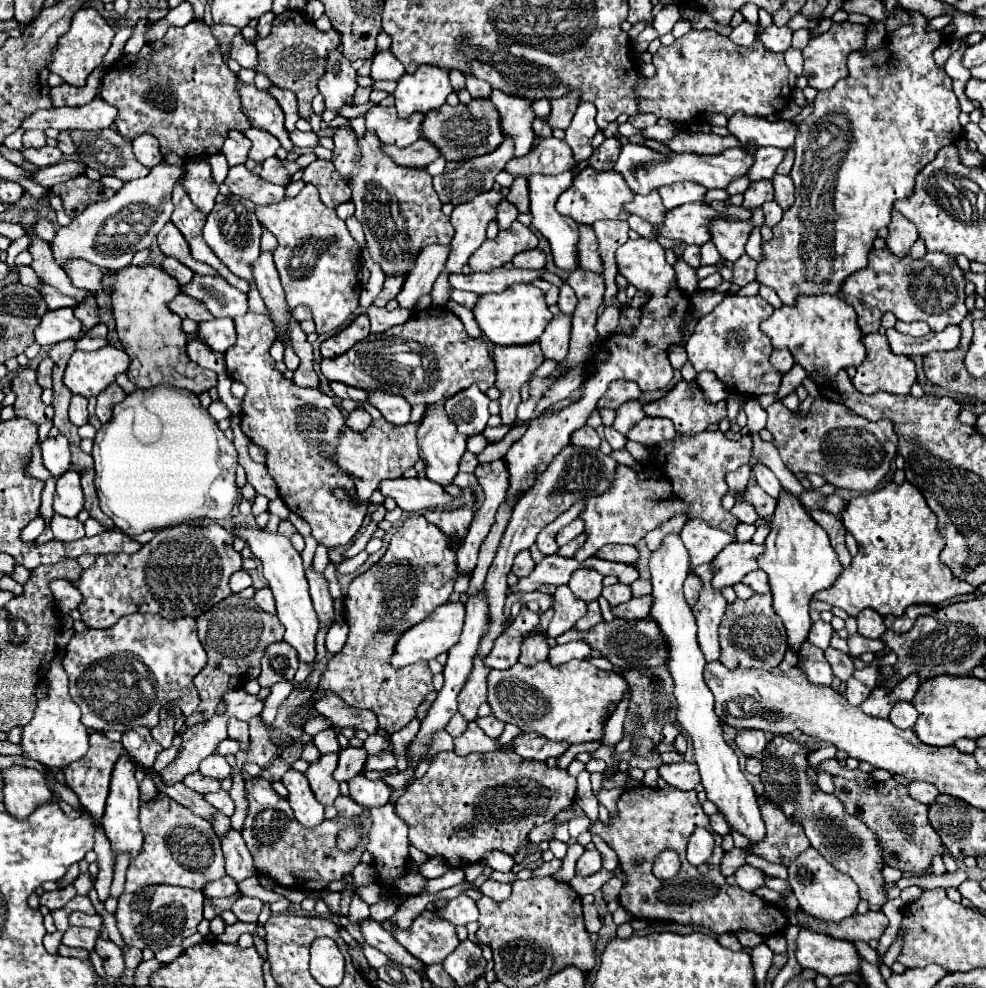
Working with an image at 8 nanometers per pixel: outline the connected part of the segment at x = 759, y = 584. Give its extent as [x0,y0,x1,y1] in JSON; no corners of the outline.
[742,569,770,593]

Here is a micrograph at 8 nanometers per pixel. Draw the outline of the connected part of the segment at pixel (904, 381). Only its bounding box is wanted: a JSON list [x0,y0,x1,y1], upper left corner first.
[846,333,916,395]

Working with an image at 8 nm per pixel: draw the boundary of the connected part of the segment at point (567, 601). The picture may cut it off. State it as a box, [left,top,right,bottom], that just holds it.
[546,585,588,637]

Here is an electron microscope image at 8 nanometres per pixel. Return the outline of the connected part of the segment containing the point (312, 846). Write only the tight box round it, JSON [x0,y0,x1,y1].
[242,781,366,893]

